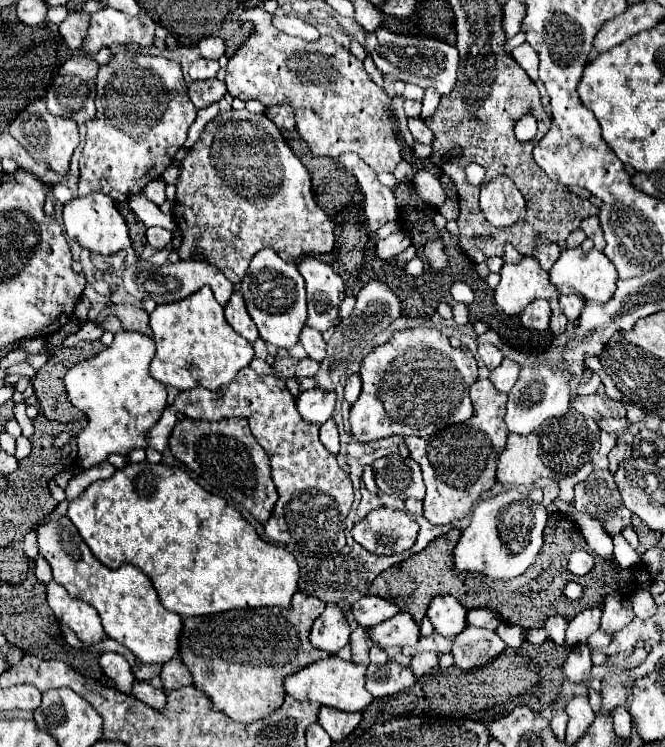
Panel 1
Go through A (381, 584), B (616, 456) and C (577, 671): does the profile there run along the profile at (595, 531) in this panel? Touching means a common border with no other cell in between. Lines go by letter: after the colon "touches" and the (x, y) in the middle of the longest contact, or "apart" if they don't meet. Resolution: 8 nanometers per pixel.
A: touches (577, 527)
B: apart
C: apart

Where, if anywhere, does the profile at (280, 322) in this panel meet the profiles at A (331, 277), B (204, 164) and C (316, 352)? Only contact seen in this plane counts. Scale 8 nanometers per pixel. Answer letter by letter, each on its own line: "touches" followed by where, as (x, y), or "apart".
A: touches (305, 291)
B: touches (260, 250)
C: touches (300, 332)

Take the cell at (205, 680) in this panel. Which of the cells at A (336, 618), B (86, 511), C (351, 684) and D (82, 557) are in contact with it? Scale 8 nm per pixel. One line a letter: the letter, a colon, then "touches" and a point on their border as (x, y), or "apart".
A: touches (310, 633)
B: touches (244, 608)
C: touches (299, 670)
D: touches (179, 637)

